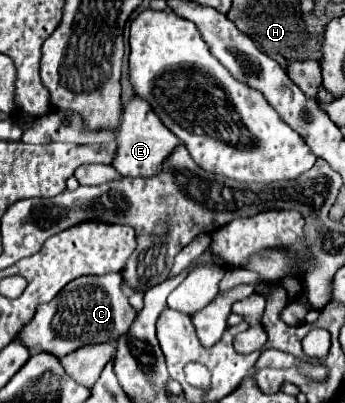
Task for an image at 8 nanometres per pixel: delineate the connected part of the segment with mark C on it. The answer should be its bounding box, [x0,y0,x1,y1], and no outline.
[19,272,135,358]

